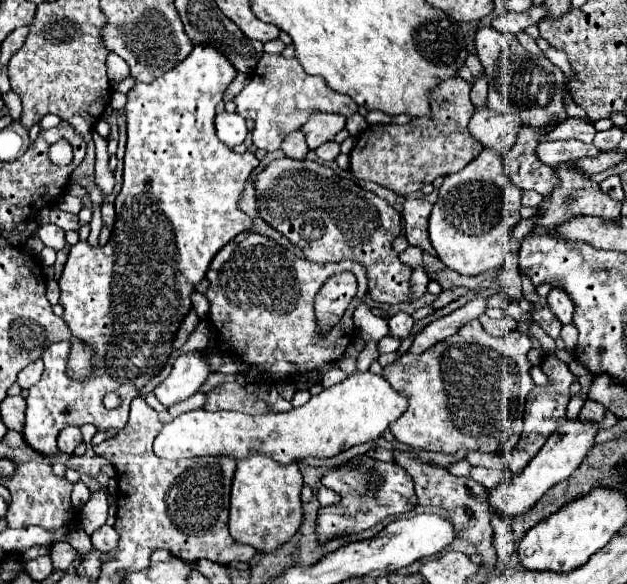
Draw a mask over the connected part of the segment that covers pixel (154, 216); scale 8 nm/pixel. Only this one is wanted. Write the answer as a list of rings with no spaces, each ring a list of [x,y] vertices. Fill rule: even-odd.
[[[195,45],[195,49],[189,53],[189,57],[179,63],[175,69],[155,77],[153,81],[149,83],[135,83],[133,89],[127,93],[127,105],[125,105],[125,115],[127,115],[127,151],[125,151],[125,173],[123,173],[123,187],[121,187],[121,193],[117,195],[115,199],[115,209],[117,209],[117,219],[115,219],[115,227],[113,227],[113,233],[109,237],[109,241],[105,245],[89,245],[87,241],[79,241],[77,245],[71,247],[69,251],[69,259],[67,259],[67,265],[63,269],[63,275],[59,279],[59,287],[61,287],[61,297],[59,297],[59,303],[63,305],[65,313],[63,313],[63,321],[69,325],[71,333],[75,339],[79,341],[85,341],[91,351],[93,351],[93,359],[91,359],[91,365],[93,365],[93,373],[89,379],[85,381],[75,381],[67,375],[67,357],[69,357],[69,347],[71,343],[69,341],[61,341],[61,343],[53,343],[45,349],[45,353],[41,355],[43,363],[45,363],[45,371],[43,371],[43,377],[39,379],[39,383],[35,383],[31,389],[29,389],[29,395],[27,395],[27,421],[25,421],[25,429],[23,429],[23,437],[27,439],[27,443],[39,451],[39,453],[45,453],[45,455],[51,455],[51,453],[57,453],[57,435],[61,429],[69,427],[69,425],[75,425],[75,427],[81,427],[85,423],[93,423],[97,427],[97,431],[109,431],[109,429],[115,429],[115,431],[121,431],[125,425],[127,425],[127,417],[129,417],[129,403],[139,395],[139,391],[153,379],[159,375],[159,371],[165,367],[167,359],[171,357],[173,353],[173,339],[185,319],[185,315],[191,311],[193,307],[193,301],[191,301],[191,295],[195,293],[195,287],[205,279],[205,273],[215,257],[215,253],[225,247],[233,237],[237,237],[239,233],[243,231],[249,231],[251,225],[253,225],[253,219],[243,213],[239,209],[239,201],[243,197],[243,189],[245,189],[245,183],[251,175],[251,171],[259,165],[257,157],[253,153],[235,153],[233,149],[225,147],[217,135],[215,135],[215,127],[213,127],[213,121],[215,121],[215,107],[217,103],[223,99],[223,93],[227,89],[227,85],[235,79],[237,71],[231,67],[231,63],[219,53],[215,51],[215,47],[209,47],[209,45]],[[107,393],[117,393],[121,397],[121,405],[117,409],[107,409],[103,405],[103,397]]]

